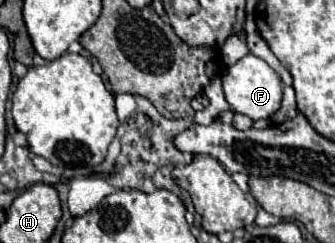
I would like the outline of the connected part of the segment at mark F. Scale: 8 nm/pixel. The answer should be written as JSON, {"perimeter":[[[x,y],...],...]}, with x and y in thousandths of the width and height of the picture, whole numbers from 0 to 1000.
{"perimeter":[[[737,222],[713,255],[701,255],[690,280],[678,280],[660,321],[666,321],[672,403],[678,403],[678,420],[690,428],[690,444],[701,461],[731,469],[749,494],[773,494],[773,486],[797,494],[797,486],[809,486],[839,444],[845,337],[821,305],[821,288],[797,255],[785,255],[779,239],[767,239],[755,222]]]}

